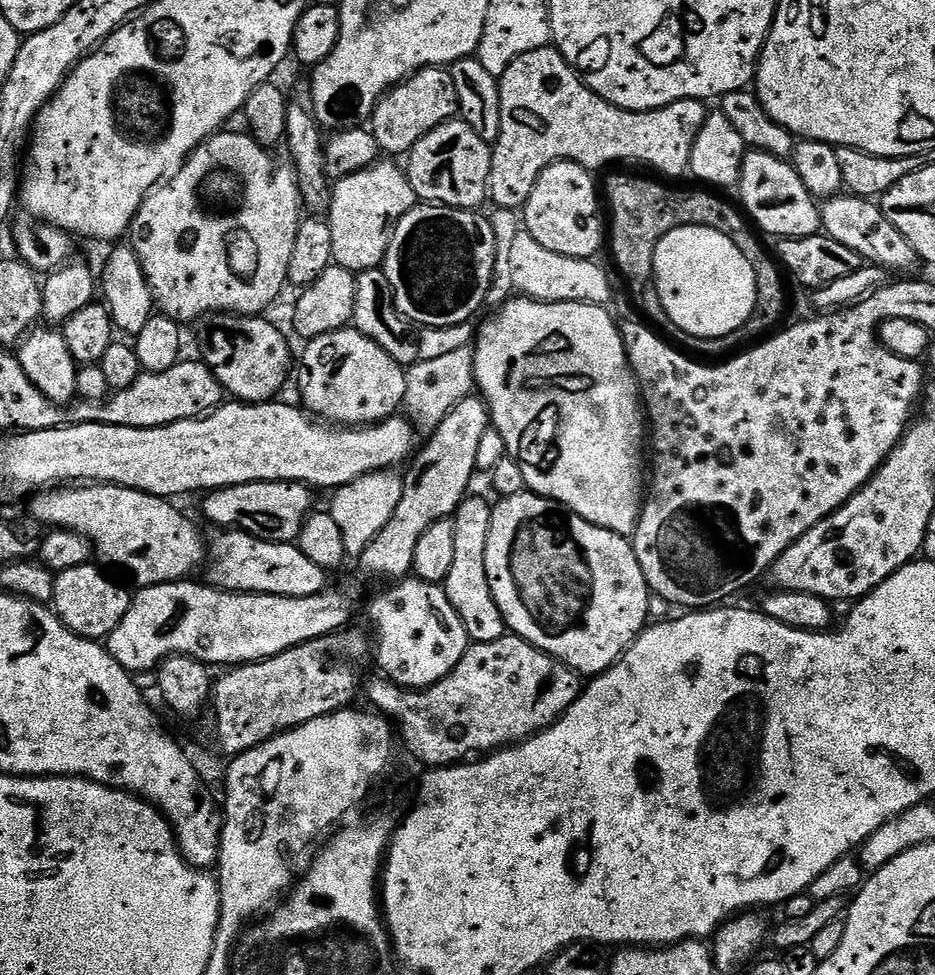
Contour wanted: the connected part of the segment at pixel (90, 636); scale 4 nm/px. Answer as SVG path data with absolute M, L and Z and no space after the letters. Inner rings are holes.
M95 563L74 566L74 570L56 573L54 598L51 607L71 632L77 632L88 640L103 641L126 618L126 610L132 605L132 596L120 584L99 572Z

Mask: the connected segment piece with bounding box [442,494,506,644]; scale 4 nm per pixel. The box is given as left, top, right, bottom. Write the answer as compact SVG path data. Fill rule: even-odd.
M475 494L469 495L461 502L454 513L454 566L444 579L443 589L450 598L450 606L458 610L466 626L469 641L481 644L494 642L506 634L506 625L490 590L490 578L486 574L486 538L490 538L492 521L491 503L479 500Z

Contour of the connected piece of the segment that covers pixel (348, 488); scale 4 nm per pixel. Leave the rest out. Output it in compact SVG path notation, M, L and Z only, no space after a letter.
M395 471L371 472L354 481L353 484L342 486L335 493L330 505L334 522L338 522L338 530L342 530L342 542L346 542L348 556L358 558L374 540L378 538L387 524L394 518L398 502L404 489L403 479Z

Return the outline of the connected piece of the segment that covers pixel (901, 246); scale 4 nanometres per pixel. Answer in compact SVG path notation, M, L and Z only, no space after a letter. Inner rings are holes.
M841 194L825 199L822 204L822 228L823 231L842 245L854 250L864 262L869 265L882 268L889 274L908 274L915 264L918 264L918 257L914 246L906 242L902 230L886 218L879 203L871 200L863 200L860 196Z

